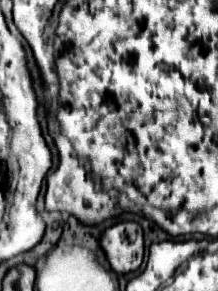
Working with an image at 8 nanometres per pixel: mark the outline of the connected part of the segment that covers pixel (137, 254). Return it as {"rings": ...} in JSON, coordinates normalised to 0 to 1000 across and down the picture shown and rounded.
{"rings":[[[541,763],[477,790],[468,852],[523,935],[624,935],[661,900],[661,797],[624,763]]]}

